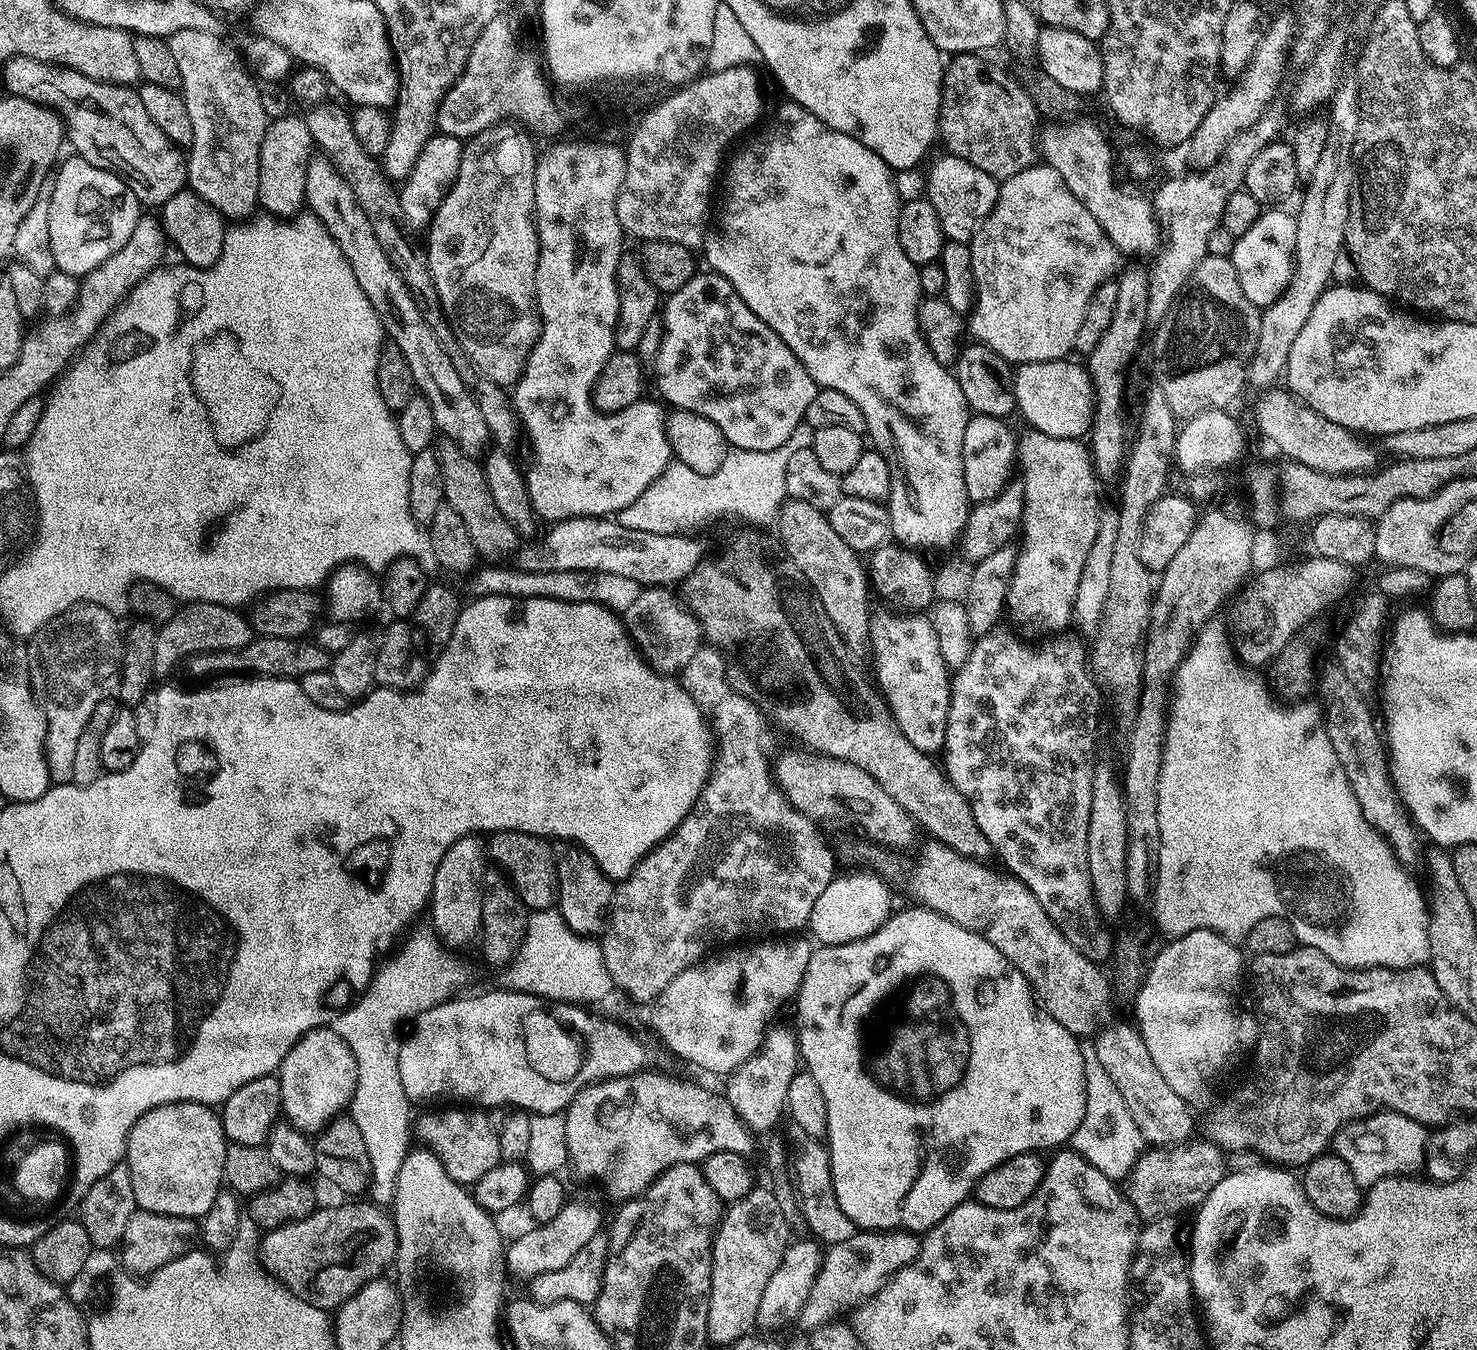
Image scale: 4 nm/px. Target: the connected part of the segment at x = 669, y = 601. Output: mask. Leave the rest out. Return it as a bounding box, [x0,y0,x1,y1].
[622,586,702,674]

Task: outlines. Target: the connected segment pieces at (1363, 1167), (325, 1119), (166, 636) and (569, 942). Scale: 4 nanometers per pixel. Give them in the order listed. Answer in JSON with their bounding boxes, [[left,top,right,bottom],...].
[[1331,1112,1429,1190],[278,1026,360,1134],[154,602,254,673],[510,910,614,1006]]

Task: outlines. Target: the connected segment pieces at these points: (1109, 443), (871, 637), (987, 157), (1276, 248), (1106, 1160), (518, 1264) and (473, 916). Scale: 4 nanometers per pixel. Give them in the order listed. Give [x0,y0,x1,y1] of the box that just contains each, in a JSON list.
[[1086,264,1149,478],[867,610,952,754],[938,52,1038,182],[1230,210,1296,310],[1070,1043,1146,1182],[504,1203,601,1282],[430,834,486,946]]

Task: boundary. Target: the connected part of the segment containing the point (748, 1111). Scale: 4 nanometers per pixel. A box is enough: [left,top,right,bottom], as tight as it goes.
[726,1027,800,1134]

